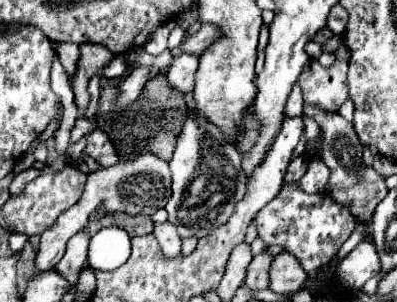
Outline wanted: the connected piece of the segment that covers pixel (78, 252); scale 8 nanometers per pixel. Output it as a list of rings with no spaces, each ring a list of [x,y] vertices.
[[[85,231],[77,233],[73,239],[69,239],[67,251],[65,251],[63,259],[55,267],[55,271],[59,275],[63,275],[65,279],[69,279],[71,285],[75,285],[79,281],[81,267],[83,267],[83,261],[85,261],[85,249],[87,249],[87,245],[89,245],[89,235]]]

